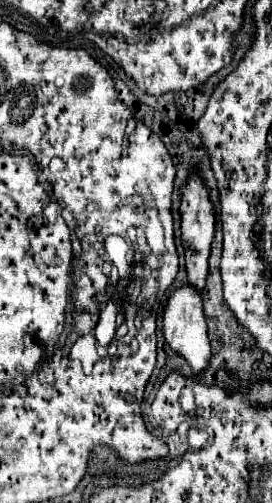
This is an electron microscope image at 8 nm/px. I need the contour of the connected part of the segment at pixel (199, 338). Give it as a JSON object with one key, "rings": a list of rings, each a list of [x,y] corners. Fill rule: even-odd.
{"rings":[[[184,285],[182,289],[176,289],[170,295],[168,305],[164,309],[164,337],[170,349],[186,359],[186,363],[192,369],[192,375],[200,375],[202,371],[206,371],[206,367],[210,365],[212,349],[210,349],[208,331],[206,331],[206,317],[202,311],[202,297],[190,285]]]}

